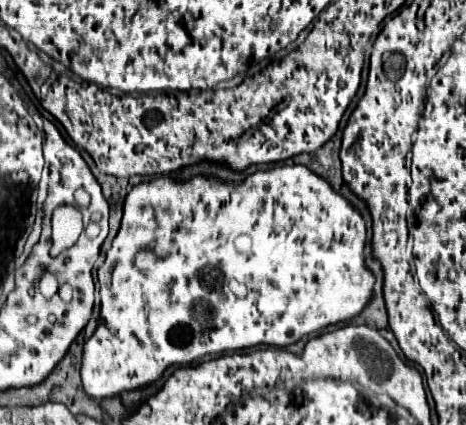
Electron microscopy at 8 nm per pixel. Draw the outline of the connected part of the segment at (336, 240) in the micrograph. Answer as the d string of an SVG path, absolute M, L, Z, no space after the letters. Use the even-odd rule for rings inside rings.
M281 165L267 171L255 171L243 181L223 181L219 177L195 175L189 181L175 181L171 177L157 177L147 183L135 185L123 203L123 221L117 237L113 239L111 249L107 251L105 263L99 267L99 285L101 285L101 319L93 333L93 337L83 345L83 361L81 361L81 381L87 395L95 399L119 397L127 391L143 389L155 381L159 381L169 365L175 363L191 363L195 359L205 357L207 353L227 353L241 351L259 345L286 347L303 339L309 333L321 331L329 325L351 323L355 321L363 309L369 305L375 287L375 275L365 263L365 241L367 227L365 219L359 211L339 195L331 183L317 173L313 173L305 165ZM241 283L247 287L247 295L237 299L235 285Z

